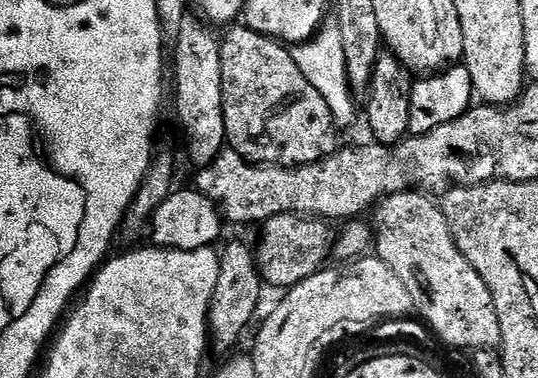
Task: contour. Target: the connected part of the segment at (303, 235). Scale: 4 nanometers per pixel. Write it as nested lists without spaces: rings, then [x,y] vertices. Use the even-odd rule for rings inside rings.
[[[293,215],[290,219],[270,217],[262,225],[260,244],[255,244],[256,264],[260,270],[261,280],[272,287],[287,289],[306,281],[316,271],[325,266],[330,259],[330,248],[334,243],[334,231],[325,220],[315,217]],[[308,243],[308,251],[304,251]]]

